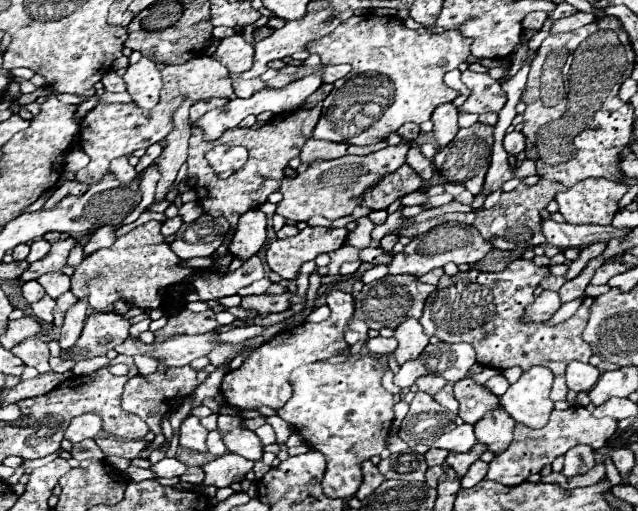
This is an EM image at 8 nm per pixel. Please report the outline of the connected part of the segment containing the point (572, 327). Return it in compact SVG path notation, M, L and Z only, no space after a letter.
M513 260L501 272L457 272L455 276L443 274L433 296L425 302L423 316L419 318L421 326L429 336L439 338L441 342L469 342L477 350L477 362L491 368L511 368L521 366L529 370L533 366L549 366L555 374L553 384L553 402L565 400L565 368L571 360L589 362L591 348L583 342L581 332L589 318L591 298L585 298L579 310L563 324L523 324L523 310L533 302L533 292L539 282L547 276L547 266L535 266L531 260Z

